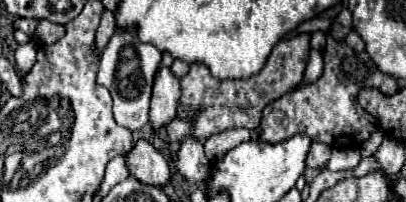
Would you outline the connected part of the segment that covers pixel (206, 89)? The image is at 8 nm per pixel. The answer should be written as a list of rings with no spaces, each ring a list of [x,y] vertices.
[[[299,33],[291,39],[283,39],[273,49],[273,53],[271,53],[267,65],[261,69],[261,73],[257,73],[255,77],[249,77],[249,79],[219,81],[217,77],[213,77],[209,73],[209,69],[205,65],[197,65],[197,63],[191,65],[191,71],[181,79],[181,101],[179,103],[185,107],[199,107],[201,111],[189,121],[175,117],[167,125],[169,139],[181,143],[189,135],[189,137],[205,143],[209,137],[235,129],[235,127],[245,127],[249,131],[257,129],[263,107],[301,85],[303,71],[307,67],[309,51],[311,51],[309,39],[311,39],[311,33]]]

